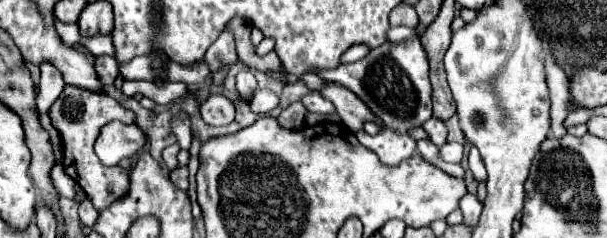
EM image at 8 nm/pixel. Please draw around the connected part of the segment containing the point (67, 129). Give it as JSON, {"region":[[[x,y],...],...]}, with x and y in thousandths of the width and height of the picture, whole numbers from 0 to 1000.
{"region":[[[109,357],[102,399],[96,408],[96,424],[86,441],[82,492],[86,492],[89,534],[102,567],[102,609],[105,609],[102,693],[105,693],[105,718],[142,803],[152,861],[161,887],[168,887],[181,853],[188,853],[191,836],[204,828],[204,811],[214,786],[211,718],[204,718],[198,702],[171,702],[155,643],[155,592],[161,576],[161,550],[188,500],[201,500],[201,517],[221,517],[221,475],[204,458],[191,416],[185,416],[175,391],[155,391],[155,382],[142,382],[142,374],[132,374],[132,366]]]}

